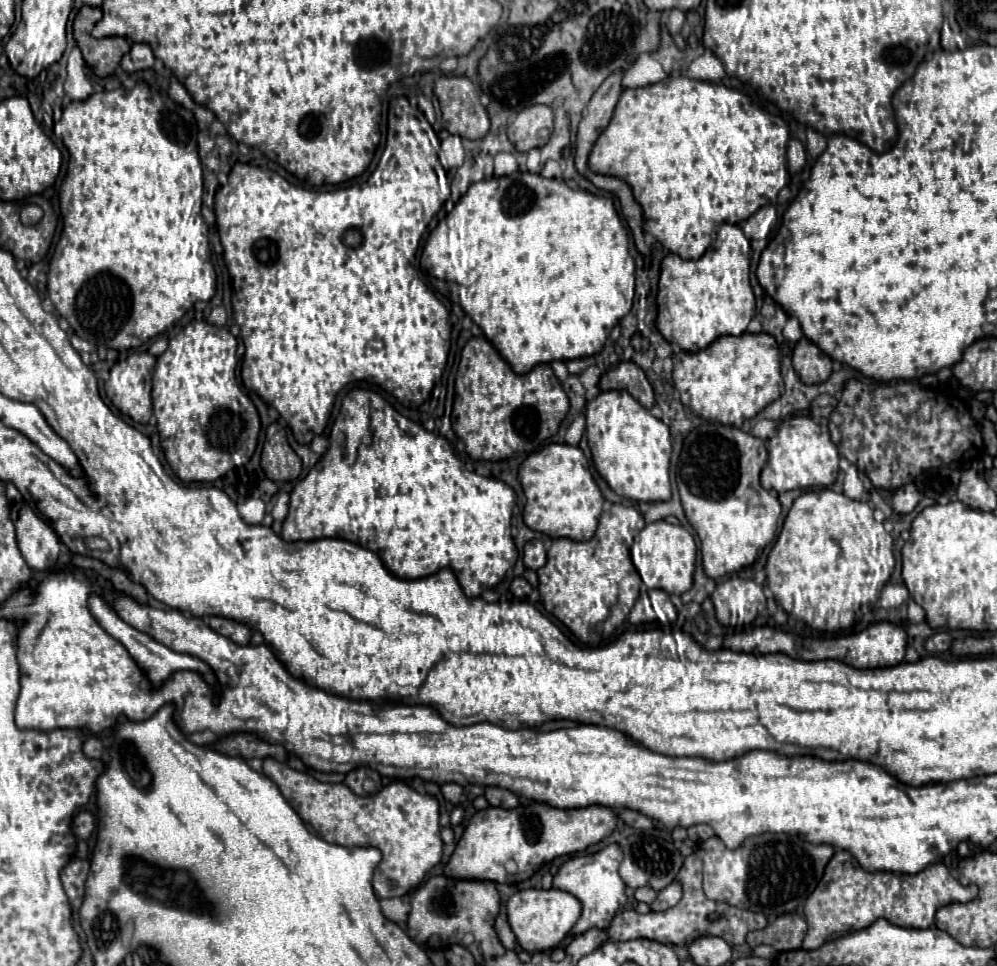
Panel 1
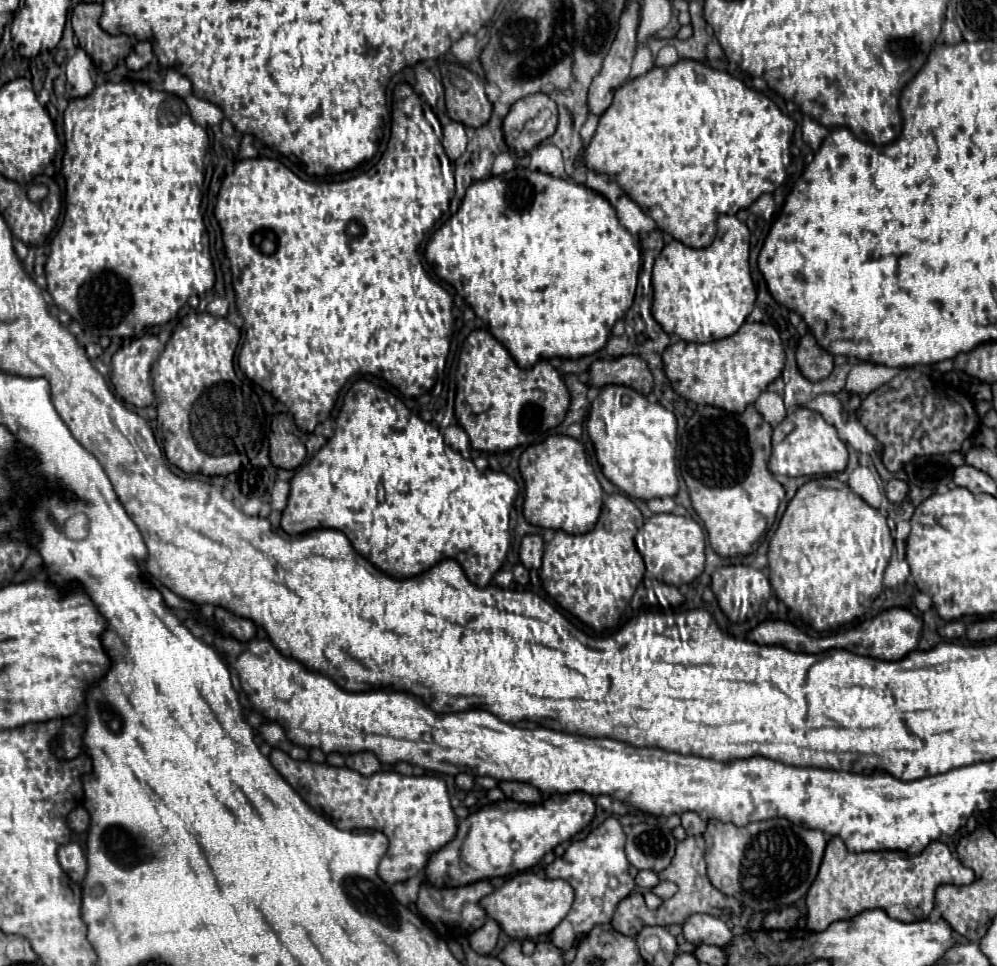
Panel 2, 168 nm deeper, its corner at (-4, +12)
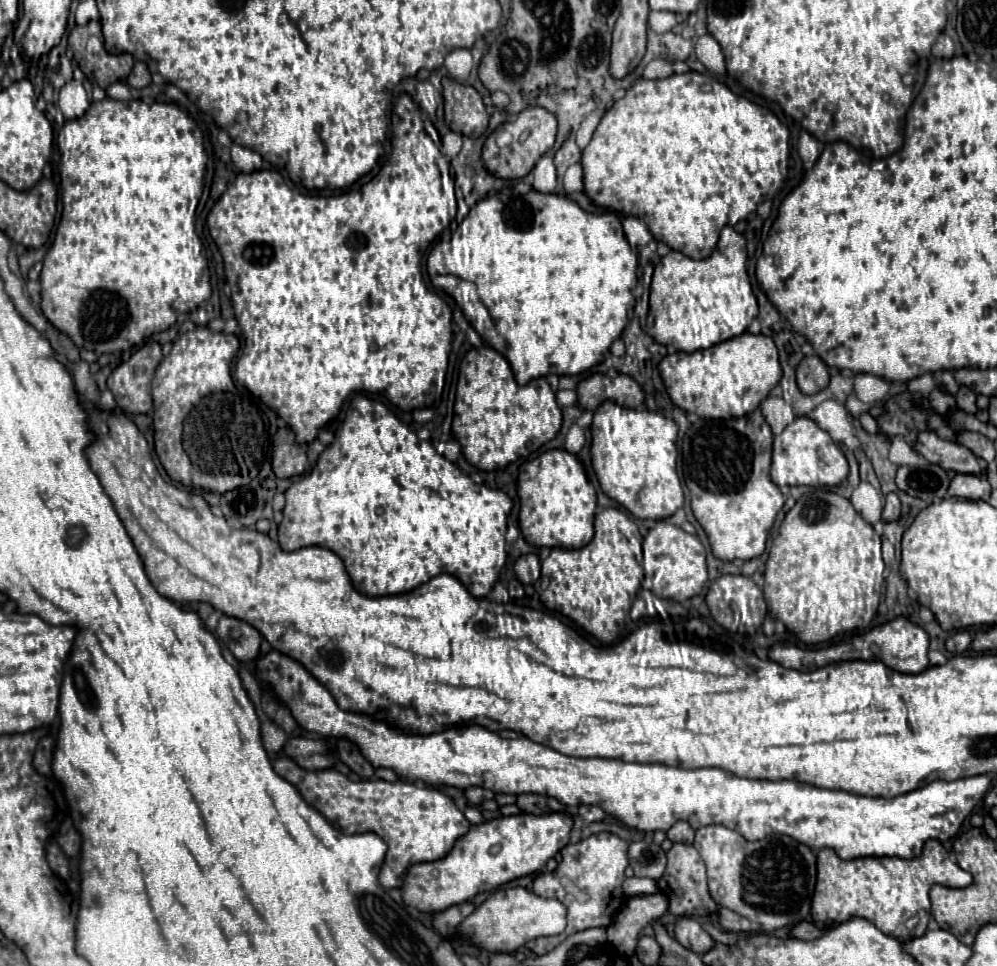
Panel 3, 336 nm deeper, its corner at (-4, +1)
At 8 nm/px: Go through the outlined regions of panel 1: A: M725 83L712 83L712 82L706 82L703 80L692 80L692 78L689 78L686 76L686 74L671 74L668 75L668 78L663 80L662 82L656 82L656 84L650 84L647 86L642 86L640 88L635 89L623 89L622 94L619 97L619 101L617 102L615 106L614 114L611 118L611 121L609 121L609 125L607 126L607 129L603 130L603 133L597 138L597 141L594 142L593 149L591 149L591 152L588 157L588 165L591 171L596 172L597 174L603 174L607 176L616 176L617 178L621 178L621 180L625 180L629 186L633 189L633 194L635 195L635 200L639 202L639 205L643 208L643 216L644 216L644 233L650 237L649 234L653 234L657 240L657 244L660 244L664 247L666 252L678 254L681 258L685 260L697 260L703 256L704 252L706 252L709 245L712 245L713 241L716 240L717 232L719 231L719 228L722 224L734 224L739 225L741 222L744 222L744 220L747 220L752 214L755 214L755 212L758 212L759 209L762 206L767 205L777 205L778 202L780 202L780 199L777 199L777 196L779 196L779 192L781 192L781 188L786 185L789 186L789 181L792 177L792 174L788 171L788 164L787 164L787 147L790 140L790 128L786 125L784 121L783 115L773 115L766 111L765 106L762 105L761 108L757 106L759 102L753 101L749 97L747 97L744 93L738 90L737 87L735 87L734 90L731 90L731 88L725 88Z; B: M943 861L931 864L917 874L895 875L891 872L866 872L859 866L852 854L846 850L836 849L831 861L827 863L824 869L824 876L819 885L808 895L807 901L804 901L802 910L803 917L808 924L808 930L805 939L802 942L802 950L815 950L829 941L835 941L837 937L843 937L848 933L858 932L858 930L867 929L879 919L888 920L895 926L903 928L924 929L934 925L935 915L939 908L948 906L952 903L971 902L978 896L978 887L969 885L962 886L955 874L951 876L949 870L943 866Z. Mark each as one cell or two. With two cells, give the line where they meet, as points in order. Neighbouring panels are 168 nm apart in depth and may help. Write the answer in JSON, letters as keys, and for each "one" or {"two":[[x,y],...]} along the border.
{"A":"one","B":"one"}

